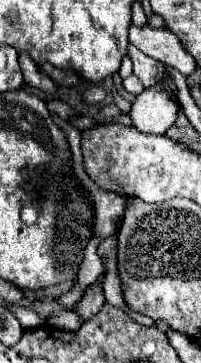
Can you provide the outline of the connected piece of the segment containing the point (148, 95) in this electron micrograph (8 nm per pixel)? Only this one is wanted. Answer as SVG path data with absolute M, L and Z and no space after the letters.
M161 80L135 98L129 116L139 132L165 134L165 130L173 126L173 120L177 120L177 110L179 104L173 90L165 80Z

